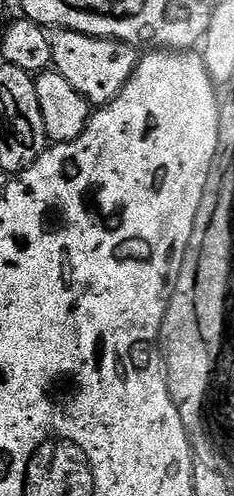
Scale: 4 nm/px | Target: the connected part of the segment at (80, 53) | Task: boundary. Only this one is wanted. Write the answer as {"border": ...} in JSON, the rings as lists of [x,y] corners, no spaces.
{"border":[[[59,29],[53,30],[50,38],[52,67],[62,73],[62,77],[66,77],[66,81],[70,81],[70,85],[74,85],[93,108],[104,107],[116,97],[126,81],[130,81],[138,62],[137,48],[117,39],[99,39],[86,33]]]}

